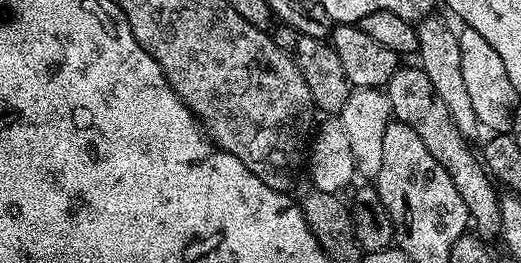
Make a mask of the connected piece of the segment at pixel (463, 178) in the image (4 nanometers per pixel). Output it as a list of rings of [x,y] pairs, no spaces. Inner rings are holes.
[[[415,64],[407,65],[396,69],[386,86],[393,118],[399,124],[410,127],[410,131],[415,131],[418,139],[422,139],[422,144],[430,151],[430,155],[434,155],[434,159],[438,159],[438,163],[446,167],[446,175],[454,179],[454,187],[458,187],[458,195],[462,195],[462,203],[466,203],[471,224],[475,228],[477,225],[480,229],[499,230],[500,197],[498,192],[496,193],[497,186],[493,178],[486,172],[481,158],[472,154],[472,149],[468,146],[471,145],[469,138],[459,133],[446,104],[442,103],[438,92],[434,91],[429,76]]]

